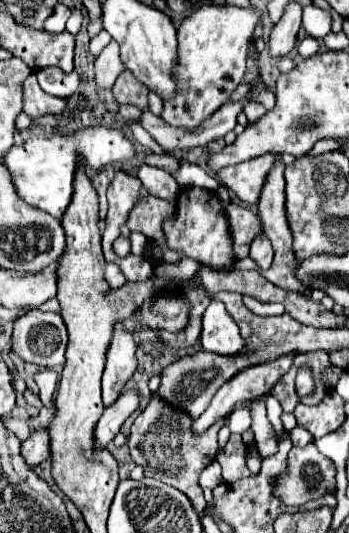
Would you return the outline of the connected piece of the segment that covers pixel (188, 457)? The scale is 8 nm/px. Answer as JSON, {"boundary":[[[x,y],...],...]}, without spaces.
{"boundary":[[[152,399],[148,407],[132,423],[128,447],[130,447],[132,461],[144,467],[146,477],[154,477],[178,491],[184,491],[192,507],[200,513],[206,507],[206,499],[202,495],[202,489],[198,487],[198,477],[202,469],[208,467],[216,459],[216,453],[218,453],[216,435],[224,423],[220,421],[212,425],[212,429],[208,429],[200,437],[192,437],[190,425],[192,425],[192,419],[182,409],[166,405],[166,401]]]}

